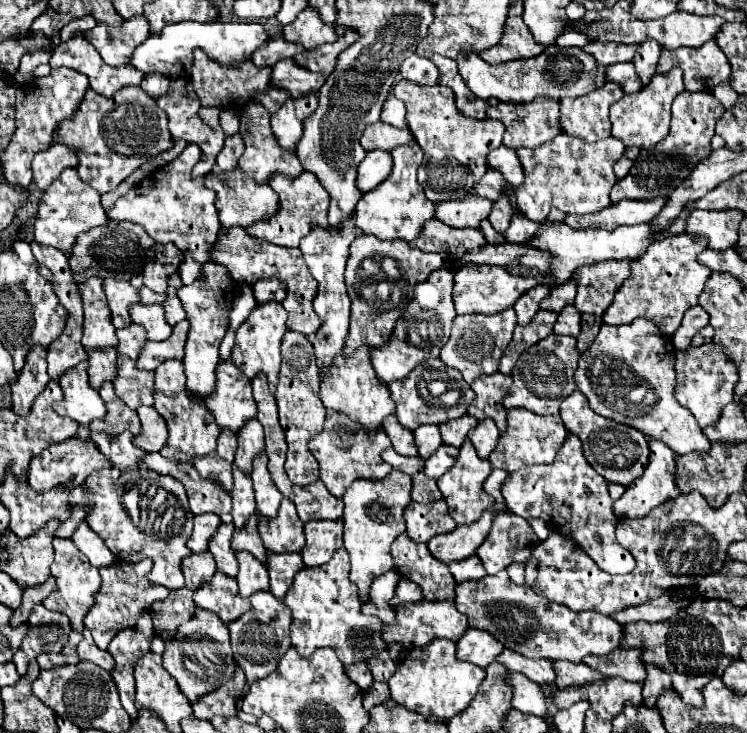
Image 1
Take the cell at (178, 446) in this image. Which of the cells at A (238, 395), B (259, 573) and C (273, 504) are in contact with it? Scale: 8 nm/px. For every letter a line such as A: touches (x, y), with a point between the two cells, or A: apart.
A: touches (211, 415)
B: apart
C: apart

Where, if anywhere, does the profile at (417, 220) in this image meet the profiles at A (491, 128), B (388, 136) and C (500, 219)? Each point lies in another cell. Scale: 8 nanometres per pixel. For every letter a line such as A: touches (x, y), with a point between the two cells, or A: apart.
A: touches (416, 174)
B: touches (402, 145)
C: apart

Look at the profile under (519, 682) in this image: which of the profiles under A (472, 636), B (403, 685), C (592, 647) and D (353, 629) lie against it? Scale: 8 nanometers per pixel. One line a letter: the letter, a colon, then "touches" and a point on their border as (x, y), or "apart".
A: apart
B: apart
C: apart
D: apart

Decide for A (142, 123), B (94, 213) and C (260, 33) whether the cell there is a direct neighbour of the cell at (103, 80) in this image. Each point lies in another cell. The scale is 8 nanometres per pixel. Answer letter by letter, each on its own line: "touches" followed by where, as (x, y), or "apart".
A: touches (114, 94)
B: apart
C: touches (137, 69)

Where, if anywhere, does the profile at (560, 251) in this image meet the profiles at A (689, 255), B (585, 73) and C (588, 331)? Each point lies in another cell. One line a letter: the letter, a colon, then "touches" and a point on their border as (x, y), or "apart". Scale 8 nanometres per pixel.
A: touches (645, 251)
B: apart
C: touches (599, 261)

